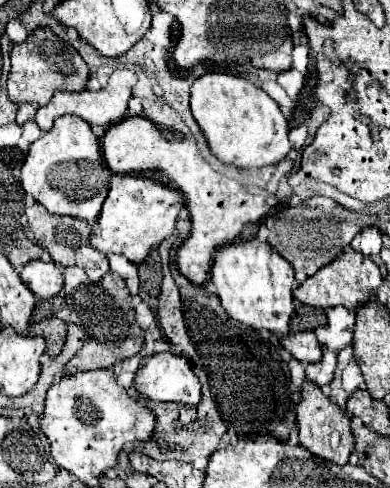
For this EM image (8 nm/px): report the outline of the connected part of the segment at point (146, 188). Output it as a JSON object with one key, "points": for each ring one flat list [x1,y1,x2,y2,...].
{"points":[[112,175,110,191,104,201,98,221,92,225,90,243,104,255,116,253,128,257,132,263,140,263,148,257,154,245,160,245,174,233,176,217,184,207,184,195,158,181,136,175]]}

